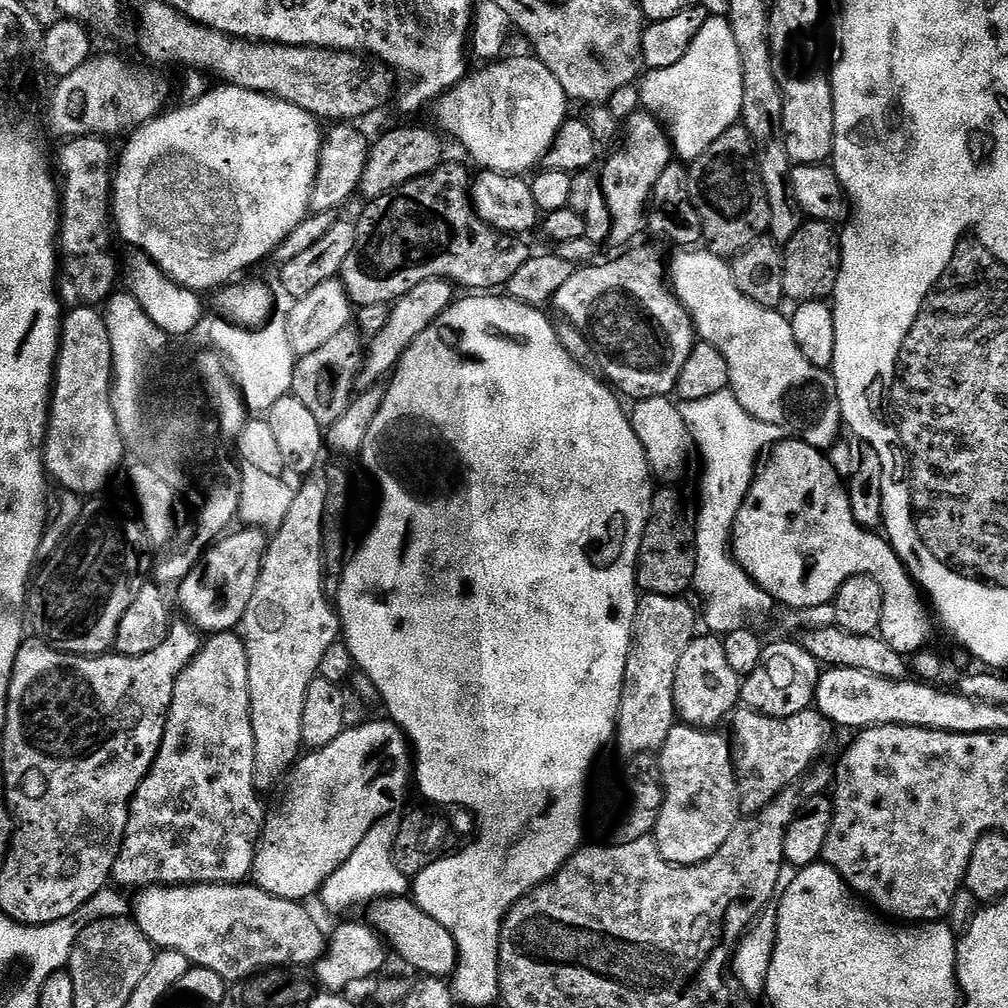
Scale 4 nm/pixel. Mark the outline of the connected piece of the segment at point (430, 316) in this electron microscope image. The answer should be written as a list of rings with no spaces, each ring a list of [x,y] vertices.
[[[427,280],[418,282],[414,290],[410,290],[391,305],[390,318],[386,318],[386,326],[382,326],[382,330],[378,330],[378,334],[367,341],[364,367],[360,370],[358,381],[361,389],[377,387],[395,369],[406,350],[418,338],[418,334],[422,334],[422,330],[430,327],[454,303],[452,292],[454,293],[454,288],[449,281]]]

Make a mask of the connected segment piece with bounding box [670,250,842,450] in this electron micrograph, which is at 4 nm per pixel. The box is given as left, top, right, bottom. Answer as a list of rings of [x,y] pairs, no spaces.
[[[680,250],[670,260],[670,287],[676,293],[680,305],[688,311],[692,325],[696,327],[697,337],[703,343],[714,346],[726,358],[730,366],[730,390],[738,398],[738,402],[754,418],[762,422],[770,422],[774,426],[782,426],[785,433],[797,440],[804,440],[810,446],[828,450],[841,439],[842,417],[836,379],[827,368],[814,366],[798,350],[798,342],[794,342],[792,321],[783,311],[758,306],[732,281],[732,266],[725,257],[716,256],[707,250]]]

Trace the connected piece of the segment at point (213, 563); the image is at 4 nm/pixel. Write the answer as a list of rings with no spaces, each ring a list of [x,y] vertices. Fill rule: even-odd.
[[[244,526],[241,527],[241,532],[229,531],[227,534],[221,535],[219,539],[211,545],[212,549],[205,551],[203,555],[196,561],[196,565],[190,570],[190,574],[186,574],[186,578],[180,581],[178,591],[180,591],[180,608],[185,612],[187,623],[191,624],[193,628],[199,630],[204,634],[215,634],[218,632],[230,632],[239,629],[244,623],[244,615],[246,614],[246,606],[250,606],[250,598],[254,598],[254,590],[258,586],[258,578],[262,570],[262,562],[264,561],[264,551],[268,548],[269,537],[265,535],[261,529],[256,527]]]

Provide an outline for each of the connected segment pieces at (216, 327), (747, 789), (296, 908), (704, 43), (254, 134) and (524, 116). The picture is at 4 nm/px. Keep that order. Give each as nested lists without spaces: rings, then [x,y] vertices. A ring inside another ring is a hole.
[[[273,315],[267,324],[255,330],[245,330],[216,318],[208,328],[208,340],[226,361],[236,387],[244,395],[244,405],[249,413],[266,414],[274,406],[274,402],[278,402],[278,398],[291,393],[298,357],[290,346],[288,321],[283,315]]]
[[[740,710],[731,717],[731,722],[730,755],[736,765],[738,808],[744,814],[759,812],[782,789],[803,780],[823,757],[820,755],[834,733],[833,725],[815,710],[799,712],[790,718],[774,718],[761,712]]]
[[[252,882],[154,884],[151,888],[139,889],[135,896],[135,922],[153,946],[160,950],[178,950],[178,954],[186,954],[189,965],[208,967],[227,982],[246,980],[261,970],[276,970],[281,966],[312,966],[325,951],[326,932],[324,934],[319,922],[304,909],[303,903],[278,898],[266,890],[257,888]]]
[[[709,15],[702,30],[698,30],[698,38],[694,38],[694,42],[690,42],[690,50],[686,50],[686,54],[682,54],[682,59],[679,62],[674,62],[674,66],[645,71],[638,87],[643,111],[656,117],[663,125],[664,131],[671,140],[673,153],[681,161],[691,162],[697,160],[702,154],[706,154],[709,146],[718,142],[718,138],[722,138],[722,134],[726,134],[726,130],[737,127],[742,110],[740,51],[738,42],[734,42],[734,34],[727,19],[723,15]]]
[[[231,86],[216,87],[205,92],[203,96],[199,96],[197,100],[181,103],[181,108],[174,109],[173,107],[157,116],[156,119],[148,120],[135,129],[127,137],[129,140],[124,153],[121,156],[119,153],[112,182],[114,228],[119,239],[121,236],[126,242],[125,245],[140,248],[163,270],[165,276],[197,294],[205,294],[204,292],[208,291],[211,293],[227,285],[233,278],[239,277],[236,276],[239,272],[244,272],[247,268],[262,263],[267,256],[269,259],[275,253],[277,246],[303,222],[305,216],[309,215],[312,206],[312,191],[320,165],[322,124],[316,117],[290,102],[282,102],[273,96],[258,94],[254,90],[242,90]]]
[[[527,55],[489,63],[481,67],[484,68],[481,72],[473,76],[471,73],[435,101],[437,122],[480,163],[481,169],[509,174],[527,173],[527,168],[543,161],[569,115],[570,101],[562,90],[562,82],[558,82],[558,78],[554,78],[554,74],[550,74],[550,70],[535,55]]]

